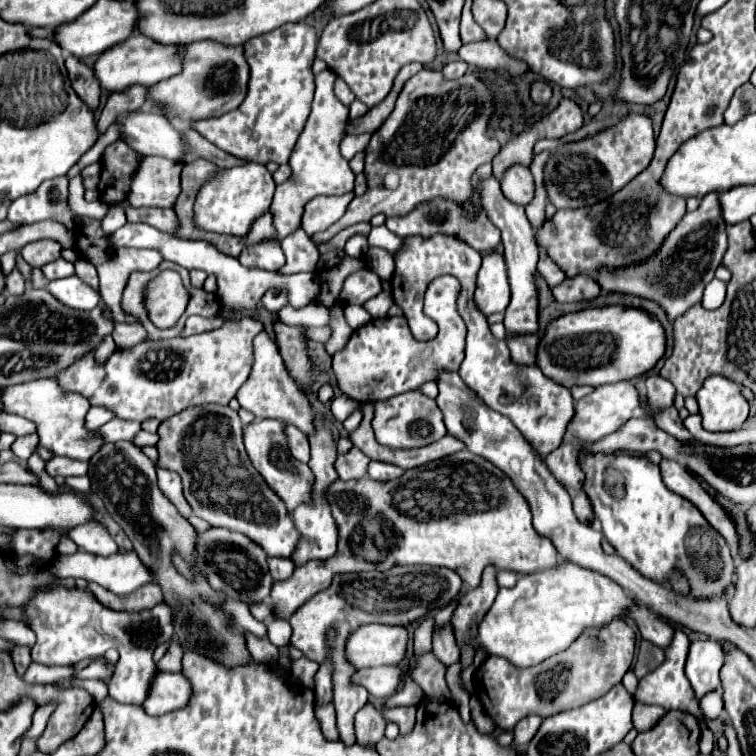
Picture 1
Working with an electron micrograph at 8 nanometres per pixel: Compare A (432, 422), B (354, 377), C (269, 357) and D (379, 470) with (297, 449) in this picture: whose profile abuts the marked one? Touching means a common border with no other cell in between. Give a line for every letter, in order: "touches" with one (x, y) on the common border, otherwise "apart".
A: apart
B: apart
C: touches (295, 427)
D: apart

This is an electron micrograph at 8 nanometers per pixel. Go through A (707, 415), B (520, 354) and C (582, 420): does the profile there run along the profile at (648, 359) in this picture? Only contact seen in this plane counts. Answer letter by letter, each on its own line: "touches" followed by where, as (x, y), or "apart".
A: apart
B: touches (535, 348)
C: touches (613, 383)

